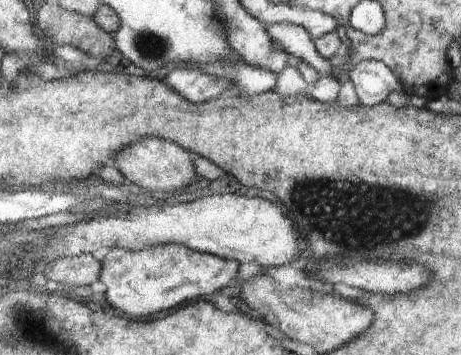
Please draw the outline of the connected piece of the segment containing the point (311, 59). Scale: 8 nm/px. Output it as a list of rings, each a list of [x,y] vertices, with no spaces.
[[[282,23],[282,25],[266,24],[264,28],[269,31],[273,43],[278,43],[283,51],[288,51],[296,59],[304,59],[304,63],[314,68],[321,76],[334,78],[336,67],[320,56],[313,38],[304,27]]]

